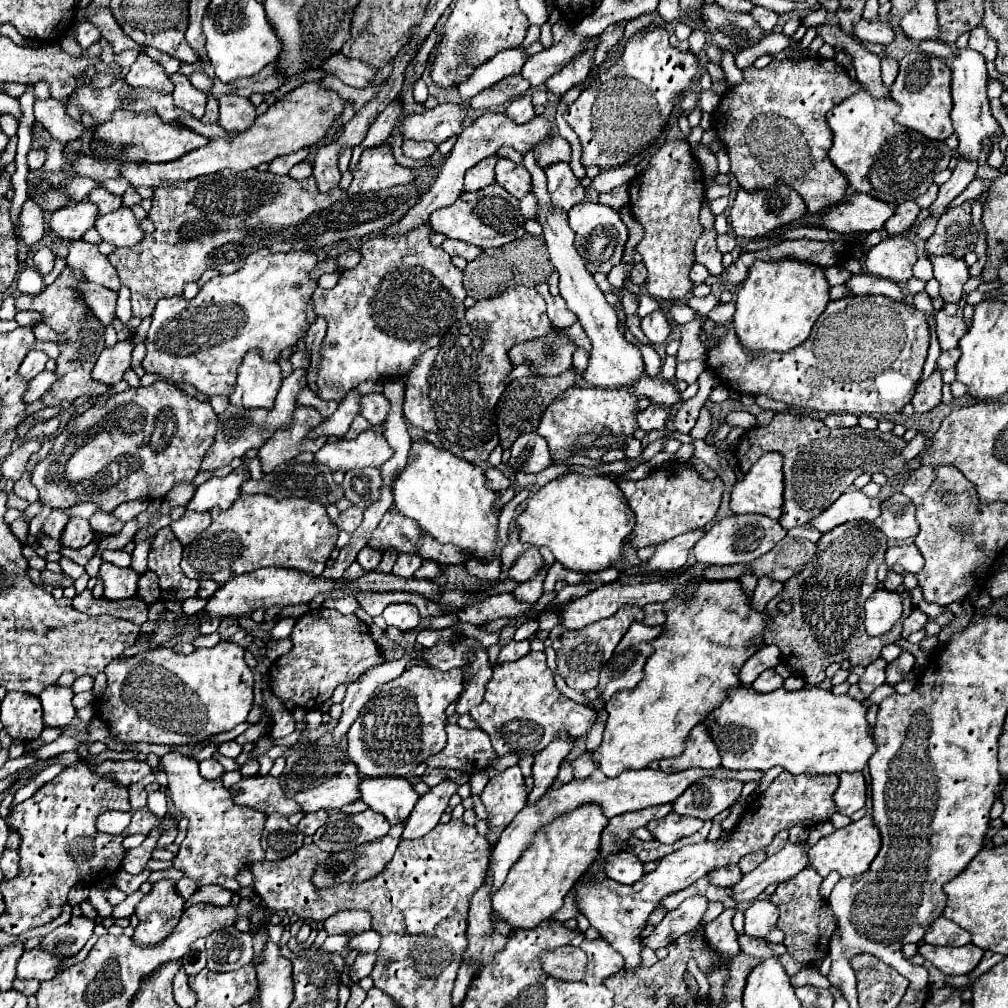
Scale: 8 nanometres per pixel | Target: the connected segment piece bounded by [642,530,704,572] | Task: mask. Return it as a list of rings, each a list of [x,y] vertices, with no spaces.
[[[692,530],[686,534],[680,534],[664,544],[656,546],[654,556],[642,564],[646,572],[674,572],[680,570],[686,564],[690,548],[696,544],[696,540],[704,536],[704,530]]]

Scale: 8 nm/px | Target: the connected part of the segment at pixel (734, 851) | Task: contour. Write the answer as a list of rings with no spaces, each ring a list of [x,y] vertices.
[[[782,772],[754,800],[754,804],[742,812],[742,818],[736,824],[736,828],[732,830],[728,840],[700,842],[700,844],[680,848],[674,854],[664,856],[660,860],[660,866],[654,872],[644,874],[640,878],[640,882],[636,882],[636,884],[624,886],[624,884],[612,882],[610,878],[600,880],[600,882],[596,882],[594,878],[586,878],[580,886],[576,886],[576,908],[590,920],[590,926],[594,926],[600,932],[600,936],[608,944],[612,944],[614,950],[618,950],[624,956],[628,970],[638,968],[640,950],[642,950],[640,932],[646,924],[648,914],[658,906],[660,898],[690,886],[698,878],[706,876],[708,872],[714,872],[728,864],[738,864],[744,854],[764,850],[780,830],[788,830],[792,826],[812,828],[820,822],[830,820],[830,816],[836,812],[836,804],[832,800],[836,788],[838,788],[836,774],[792,776],[788,772]]]

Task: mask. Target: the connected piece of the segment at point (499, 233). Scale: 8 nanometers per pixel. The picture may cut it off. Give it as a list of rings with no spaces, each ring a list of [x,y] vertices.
[[[490,184],[478,192],[464,192],[452,206],[436,210],[436,214],[432,214],[430,218],[430,226],[438,234],[464,240],[478,248],[496,248],[526,236],[524,222],[526,218],[518,208],[518,198],[512,198],[512,194],[496,184]]]

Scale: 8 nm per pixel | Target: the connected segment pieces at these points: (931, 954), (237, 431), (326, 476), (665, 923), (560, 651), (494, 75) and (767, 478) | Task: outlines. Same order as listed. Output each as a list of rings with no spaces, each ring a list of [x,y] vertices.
[[[922,944],[918,952],[928,962],[932,962],[938,970],[942,970],[946,976],[972,972],[972,968],[976,968],[976,964],[980,962],[984,954],[984,950],[972,944],[966,944],[960,948],[946,948],[946,946],[942,948],[942,946],[932,946],[932,944]]]
[[[294,370],[288,378],[282,380],[282,388],[280,394],[276,398],[276,406],[272,410],[236,410],[236,406],[228,406],[228,410],[224,414],[220,414],[220,424],[218,424],[218,432],[216,432],[216,440],[212,444],[212,448],[208,450],[206,458],[202,460],[200,472],[206,470],[216,470],[220,466],[230,464],[234,458],[244,458],[248,450],[252,448],[260,448],[264,444],[264,436],[266,432],[274,432],[278,428],[288,428],[290,426],[290,418],[292,412],[296,408],[296,394],[306,386],[306,370]]]
[[[302,452],[294,460],[276,466],[276,470],[272,470],[270,474],[264,474],[260,480],[244,482],[240,486],[240,492],[244,492],[244,494],[268,494],[274,498],[292,498],[292,494],[294,494],[298,498],[308,498],[308,500],[320,502],[322,506],[334,504],[336,498],[344,496],[342,486],[334,484],[332,472],[326,466],[320,466],[320,462],[316,462],[312,452]]]
[[[692,896],[686,898],[676,910],[668,912],[664,920],[652,930],[648,938],[644,938],[644,946],[656,950],[672,944],[678,940],[682,934],[696,930],[702,922],[702,916],[708,908],[708,900],[704,896]]]
[[[622,606],[614,616],[598,620],[594,624],[588,624],[580,630],[564,630],[564,626],[556,626],[550,632],[550,640],[552,640],[552,648],[556,650],[556,666],[560,676],[566,680],[566,684],[574,690],[590,690],[596,688],[598,682],[598,674],[600,668],[610,660],[614,648],[618,646],[618,642],[622,640],[622,636],[628,632],[630,624],[634,622],[642,622],[644,618],[644,610],[638,606]]]
[[[522,48],[504,50],[504,52],[496,54],[494,58],[484,62],[484,66],[480,66],[480,70],[476,70],[476,74],[472,74],[472,78],[468,78],[468,82],[462,82],[458,86],[460,96],[464,100],[470,100],[472,96],[494,86],[502,78],[512,76],[512,74],[520,74],[526,58],[528,58],[528,54]]]
[[[764,454],[746,474],[738,480],[730,494],[730,510],[736,514],[764,514],[778,520],[782,514],[782,458],[780,454]]]

